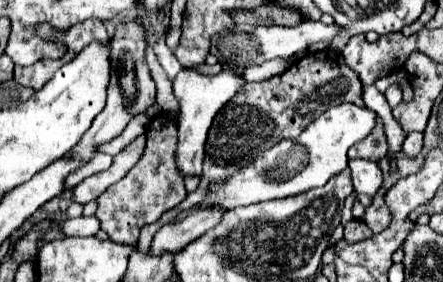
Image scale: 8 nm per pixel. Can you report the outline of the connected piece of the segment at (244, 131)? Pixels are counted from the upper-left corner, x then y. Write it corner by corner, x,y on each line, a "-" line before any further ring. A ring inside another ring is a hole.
333,50
305,54
301,60
291,64
283,74
277,74
263,82
247,84
235,98
231,98
231,102
227,102
219,110
209,128
205,144
205,164
199,188
187,194
187,198
179,206
167,210
167,214
163,214
157,222
143,226
137,250
145,254
147,246
151,244
151,238
163,224
171,222
179,212
197,206
199,198
203,198
203,186
207,186
207,182
215,178
227,178
227,174
233,174
235,170
239,170
239,166
245,166
251,158
255,158
255,154
271,148
279,140
297,138
299,132
307,128
307,112
319,116
327,108
343,102
365,106
361,98
359,76
343,62
343,56

